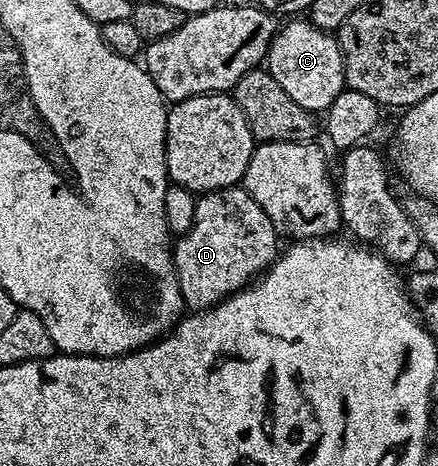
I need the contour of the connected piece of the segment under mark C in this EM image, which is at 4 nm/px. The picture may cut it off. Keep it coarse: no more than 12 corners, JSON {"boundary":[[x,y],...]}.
{"boundary":[[283,23],[266,70],[298,106],[327,111],[346,88],[339,41]]}

